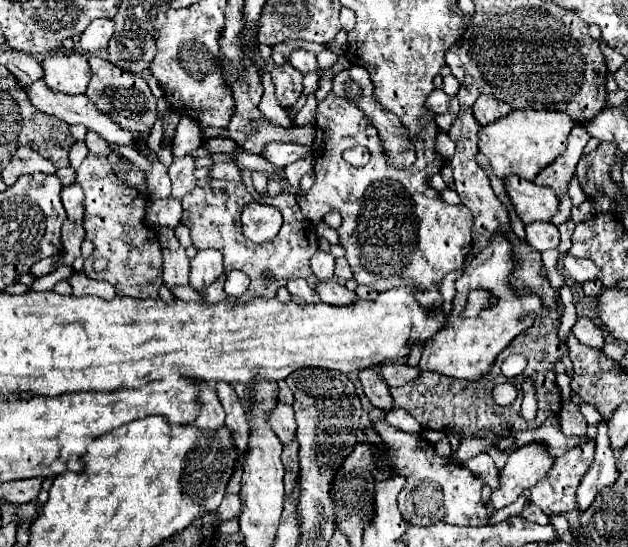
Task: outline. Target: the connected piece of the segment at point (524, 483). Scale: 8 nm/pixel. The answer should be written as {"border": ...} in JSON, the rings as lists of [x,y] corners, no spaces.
{"border":[[[530,444],[520,450],[514,450],[508,456],[506,466],[498,472],[500,476],[500,486],[492,490],[490,494],[490,504],[500,510],[534,486],[538,480],[546,476],[546,472],[552,468],[554,458],[546,452],[544,446],[540,444]]]}

